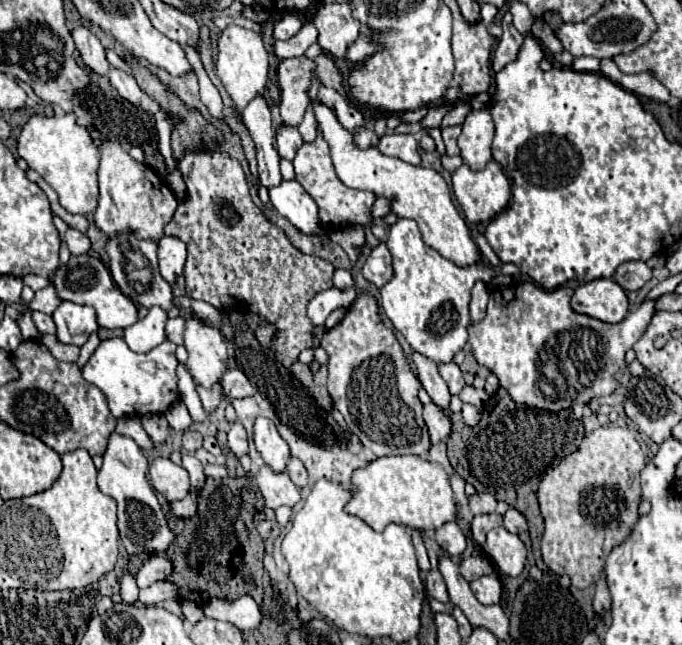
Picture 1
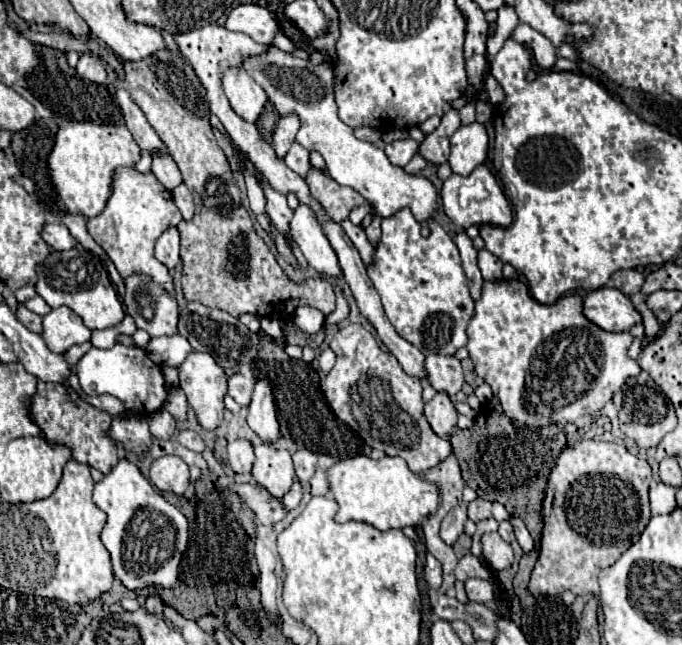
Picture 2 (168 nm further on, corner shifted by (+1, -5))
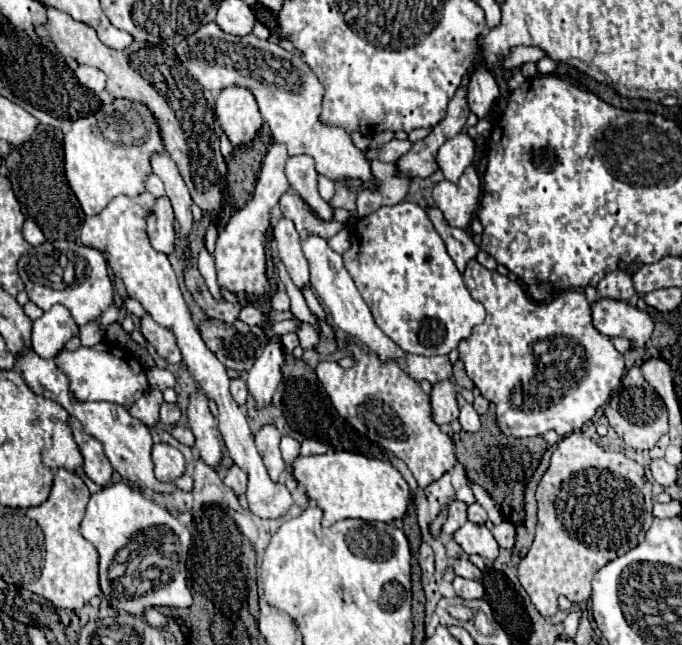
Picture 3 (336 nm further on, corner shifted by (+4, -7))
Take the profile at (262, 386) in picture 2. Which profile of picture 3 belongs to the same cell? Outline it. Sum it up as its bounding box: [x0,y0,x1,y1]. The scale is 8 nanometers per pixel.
[248,341,284,409]

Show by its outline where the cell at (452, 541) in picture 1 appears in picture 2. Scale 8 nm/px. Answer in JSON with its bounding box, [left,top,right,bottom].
[441,505,467,545]

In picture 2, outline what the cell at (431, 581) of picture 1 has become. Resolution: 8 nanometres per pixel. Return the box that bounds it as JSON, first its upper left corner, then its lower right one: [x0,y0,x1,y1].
[425,553,441,589]

